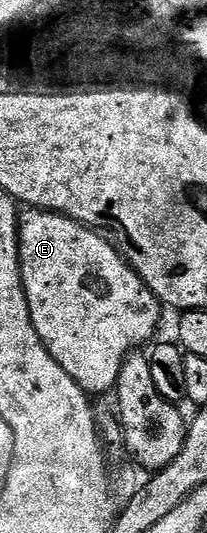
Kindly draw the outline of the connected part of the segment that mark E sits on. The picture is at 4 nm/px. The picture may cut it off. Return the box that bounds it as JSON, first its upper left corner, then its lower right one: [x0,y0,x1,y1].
[19,210,161,396]

